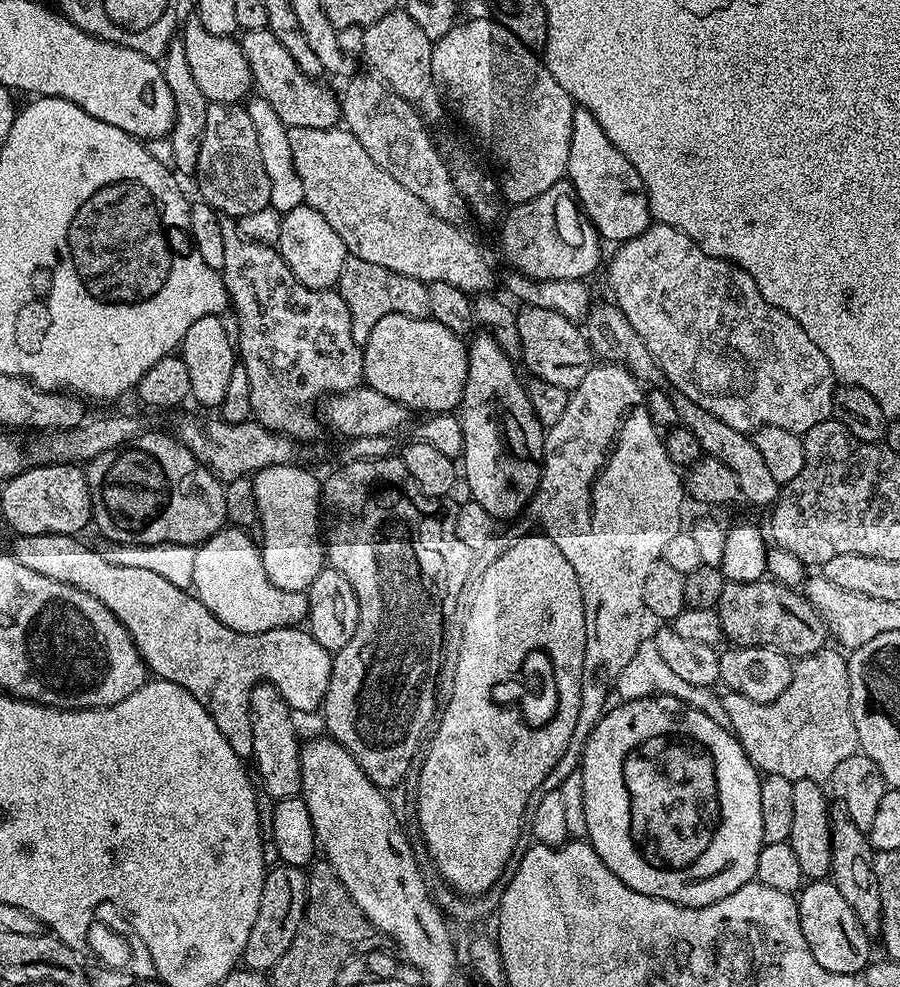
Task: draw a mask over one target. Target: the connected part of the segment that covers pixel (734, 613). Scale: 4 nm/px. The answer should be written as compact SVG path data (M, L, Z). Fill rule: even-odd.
M771 578L725 583L722 598L714 610L720 619L724 640L737 648L766 646L799 658L821 651L825 647L824 639L827 641L830 636L824 627L824 619L814 610L807 596L795 587L780 584Z

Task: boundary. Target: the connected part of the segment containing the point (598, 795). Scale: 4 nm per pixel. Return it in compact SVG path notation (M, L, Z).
M651 696L645 700L630 700L617 703L617 708L609 707L593 726L589 738L584 743L582 763L579 772L584 783L584 805L586 806L586 837L592 849L610 866L610 870L630 890L638 890L638 894L653 896L666 902L680 904L684 908L701 908L710 906L738 890L742 886L756 880L758 854L764 849L762 834L762 801L760 793L761 773L748 760L744 747L732 735L728 728L718 726L714 718L702 714L698 709L682 703L678 698L669 696Z

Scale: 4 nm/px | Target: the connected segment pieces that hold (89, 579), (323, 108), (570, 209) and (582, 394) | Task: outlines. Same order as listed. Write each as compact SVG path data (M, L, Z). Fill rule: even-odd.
M38 534L37 536L17 535L10 548L10 554L19 564L26 566L37 574L46 574L46 578L54 578L54 582L62 582L66 586L74 586L90 598L98 598L122 626L126 626L132 635L134 646L144 659L153 677L174 682L182 686L198 703L214 718L214 726L230 742L230 750L241 758L252 755L254 738L250 730L250 694L254 686L267 682L276 687L282 698L293 710L308 712L311 708L319 709L324 703L324 695L330 686L333 653L324 649L312 633L299 628L275 628L262 634L242 634L230 630L230 626L222 626L206 606L187 588L174 586L174 582L166 582L162 574L154 574L154 570L141 570L138 566L118 566L111 564L95 547L87 548L76 536L62 534Z
M270 29L250 30L239 37L242 46L242 54L246 54L246 62L250 66L252 83L259 99L270 102L282 118L285 126L290 128L309 128L310 130L326 130L335 128L341 123L340 96L332 93L315 77L307 76L290 58L290 50L274 38ZM260 91L260 92L259 92Z
M567 179L550 186L538 198L515 205L511 211L503 217L500 244L515 271L535 280L584 280L599 266L602 237L580 209Z
M600 362L588 369L586 378L582 378L580 385L569 395L566 411L554 426L547 429L544 438L544 459L540 469L540 485L531 504L528 505L527 515L537 516L540 519L539 531L566 554L566 562L574 566L574 574L578 574L578 584L586 588L586 596L590 602L644 602L642 586L646 586L646 577L655 564L661 563L666 542L674 538L674 534L682 531L680 515L684 512L686 489L682 479L681 469L672 461L664 445L664 436L661 429L652 421L645 389L641 381L631 376L620 364Z

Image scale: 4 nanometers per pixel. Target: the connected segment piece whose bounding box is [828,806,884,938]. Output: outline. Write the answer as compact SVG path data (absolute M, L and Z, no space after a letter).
M839 806L829 807L828 817L832 823L832 870L830 882L846 898L850 910L858 918L860 925L864 927L864 933L869 938L880 936L880 924L882 918L882 890L878 886L878 874L876 873L876 861L874 849L865 832L858 830L854 822L850 822L850 814Z

